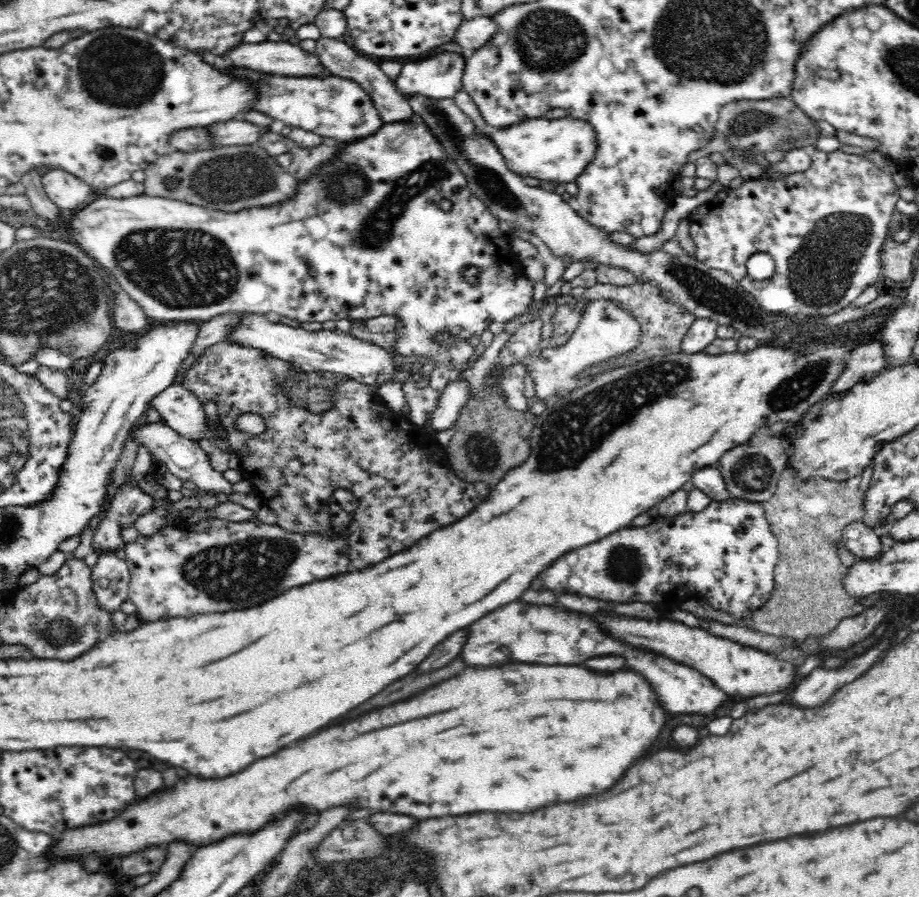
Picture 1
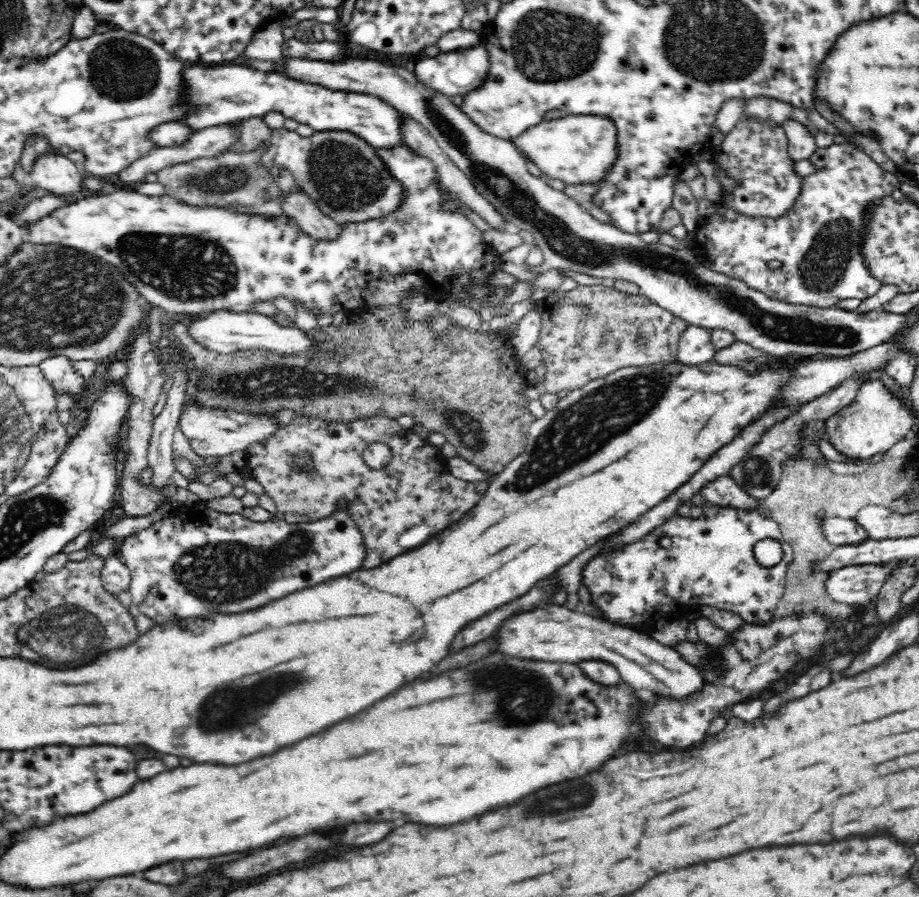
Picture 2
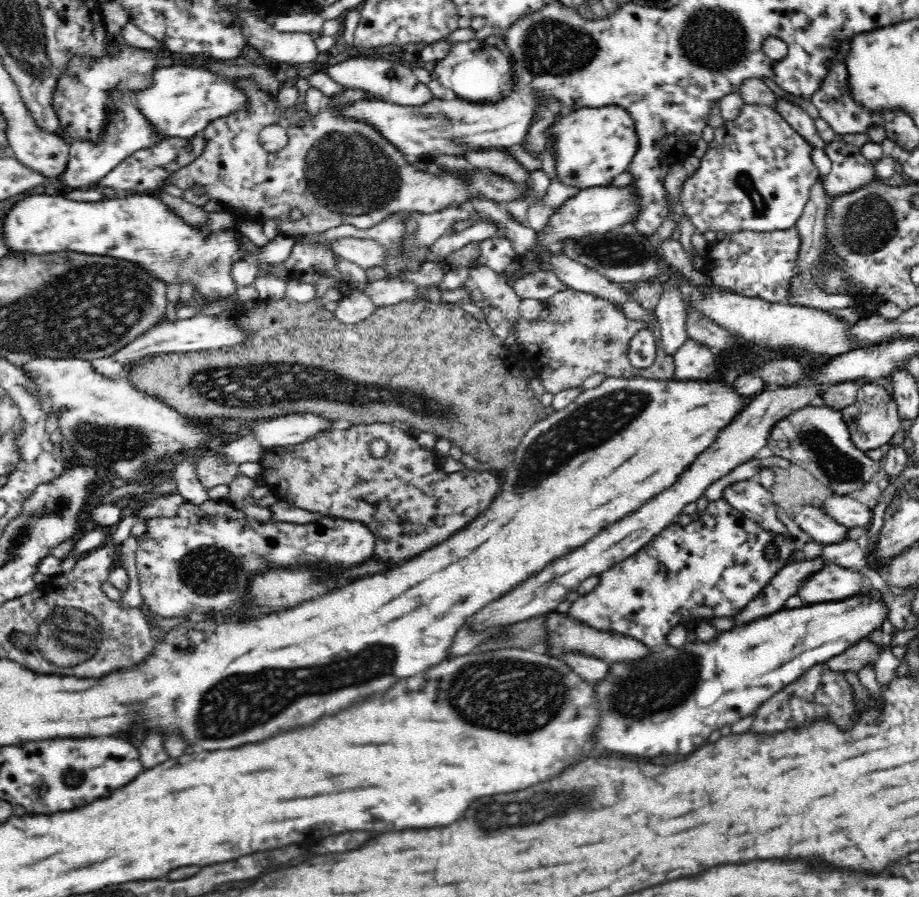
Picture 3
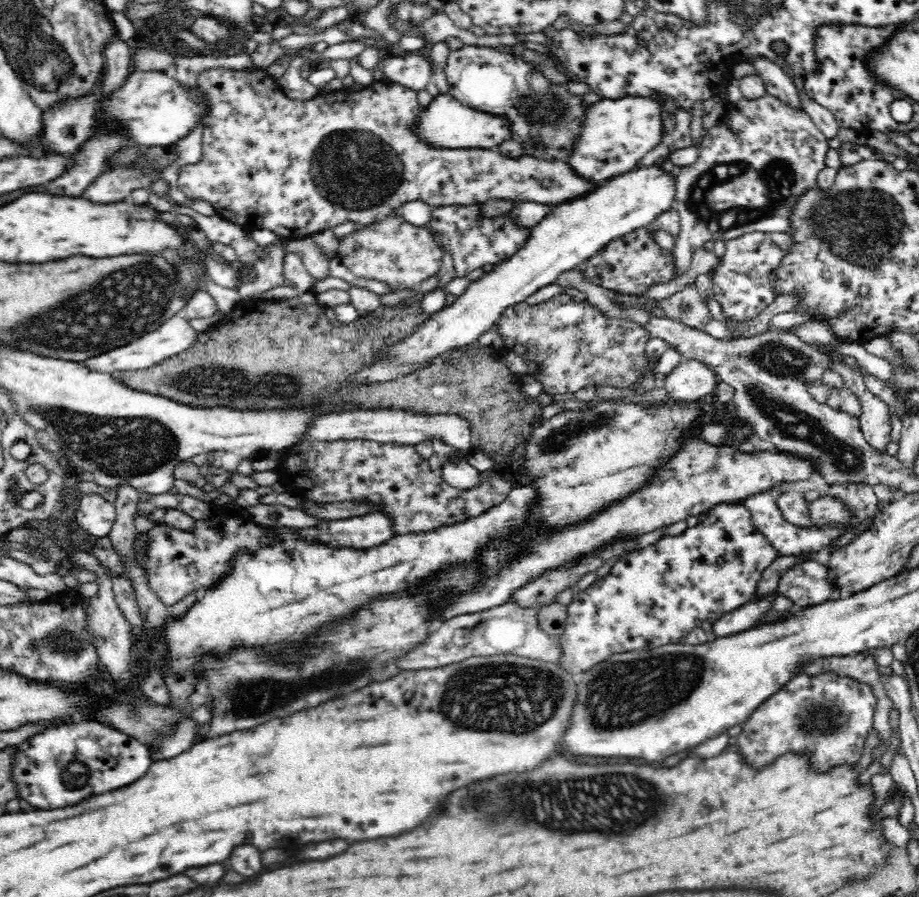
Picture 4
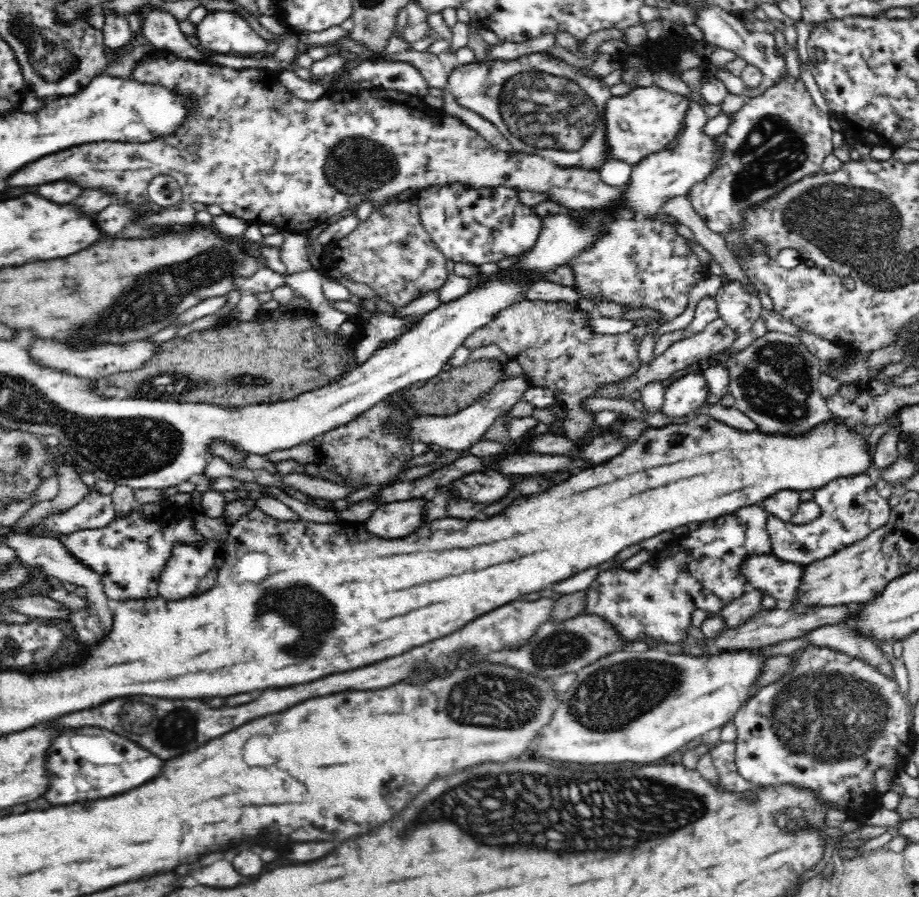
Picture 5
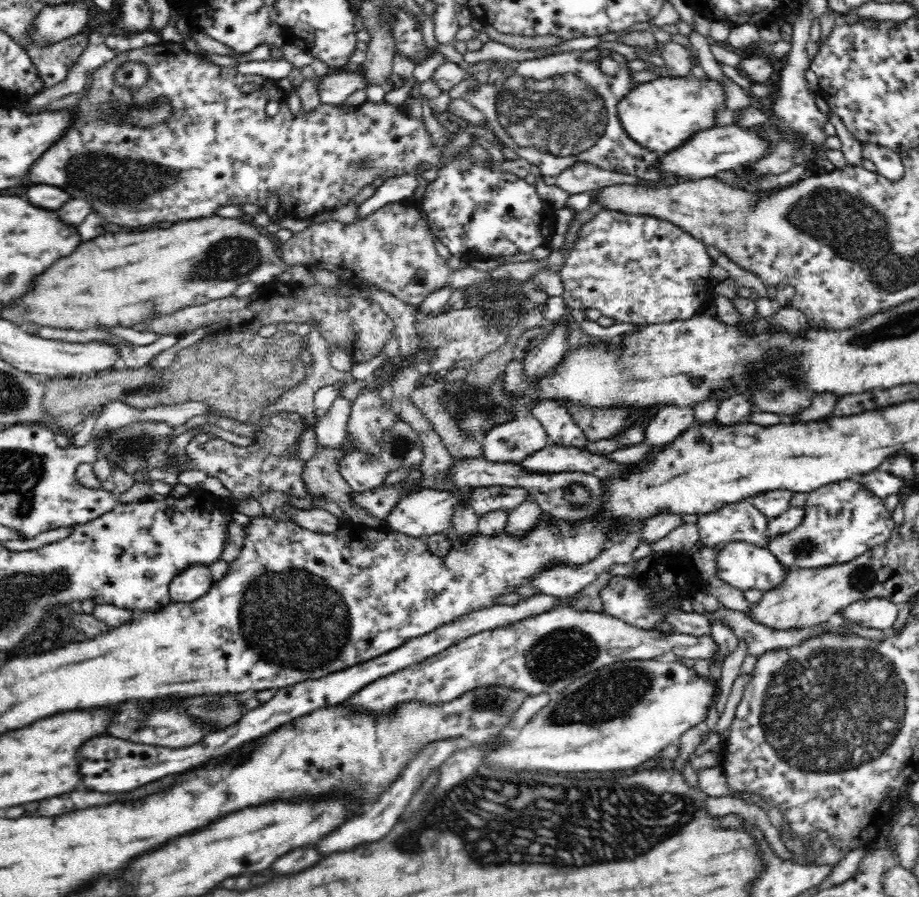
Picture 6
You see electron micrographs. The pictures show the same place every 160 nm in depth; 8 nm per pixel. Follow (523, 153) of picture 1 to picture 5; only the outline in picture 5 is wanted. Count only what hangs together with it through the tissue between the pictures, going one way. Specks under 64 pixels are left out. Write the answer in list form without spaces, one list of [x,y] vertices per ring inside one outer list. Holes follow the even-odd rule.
[[[656,85],[650,88],[637,86],[624,95],[608,98],[601,115],[606,125],[608,157],[635,165],[645,156],[666,149],[666,146],[676,138],[680,126],[684,123],[686,108],[688,108],[688,99],[662,90]]]

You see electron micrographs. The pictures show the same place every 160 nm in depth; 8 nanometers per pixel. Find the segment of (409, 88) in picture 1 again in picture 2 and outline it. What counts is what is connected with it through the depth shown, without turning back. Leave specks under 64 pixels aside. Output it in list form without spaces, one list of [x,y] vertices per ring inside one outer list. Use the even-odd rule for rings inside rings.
[[[483,42],[469,49],[440,52],[432,57],[426,56],[415,63],[412,73],[416,75],[418,81],[422,81],[426,86],[453,98],[456,95],[465,95],[470,90],[478,88],[484,82],[486,74],[488,74],[488,66],[490,66],[488,53],[486,53]]]

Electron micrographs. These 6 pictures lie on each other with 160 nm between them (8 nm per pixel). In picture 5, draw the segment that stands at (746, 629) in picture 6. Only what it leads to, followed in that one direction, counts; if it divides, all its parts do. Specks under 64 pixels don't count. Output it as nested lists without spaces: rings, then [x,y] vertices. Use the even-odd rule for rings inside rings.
[[[852,623],[824,625],[811,630],[805,637],[817,647],[834,649],[864,659],[884,677],[895,679],[894,667],[887,654],[872,639],[856,633]]]

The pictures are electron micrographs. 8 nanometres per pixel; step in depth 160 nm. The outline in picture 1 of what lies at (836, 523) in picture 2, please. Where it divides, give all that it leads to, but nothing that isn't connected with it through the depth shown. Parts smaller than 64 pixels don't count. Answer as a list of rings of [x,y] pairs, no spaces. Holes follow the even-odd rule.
[[[862,521],[847,524],[841,532],[842,544],[856,560],[873,561],[883,553],[881,532]]]

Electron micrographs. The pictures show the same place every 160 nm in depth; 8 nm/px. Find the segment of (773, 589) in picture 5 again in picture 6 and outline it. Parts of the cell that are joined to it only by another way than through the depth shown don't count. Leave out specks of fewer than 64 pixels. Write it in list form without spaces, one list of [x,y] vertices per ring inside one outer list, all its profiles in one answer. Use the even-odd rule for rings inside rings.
[[[742,541],[728,543],[716,556],[716,562],[718,576],[724,582],[728,582],[730,586],[734,586],[741,591],[755,588],[765,593],[781,585],[787,574],[792,570],[792,568],[784,566],[768,548],[760,548],[754,544]]]

